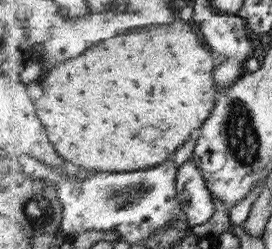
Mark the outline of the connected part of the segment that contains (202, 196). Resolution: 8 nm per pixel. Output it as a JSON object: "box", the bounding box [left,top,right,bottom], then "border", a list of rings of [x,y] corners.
{"box":[179,159,216,226],"border":[[[192,159],[179,169],[179,198],[185,203],[190,226],[208,223],[216,211],[213,193],[203,169],[197,165],[198,162]]]}

